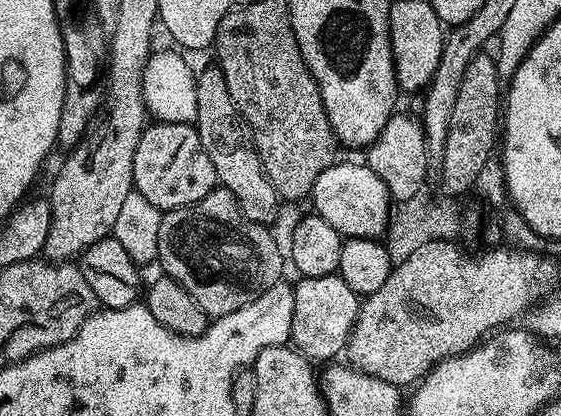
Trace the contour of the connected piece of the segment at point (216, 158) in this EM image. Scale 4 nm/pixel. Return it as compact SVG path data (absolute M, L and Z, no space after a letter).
M212 67L205 68L202 72L200 69L196 73L195 127L199 134L199 142L203 142L203 150L207 150L207 158L211 158L211 166L215 166L218 185L232 194L242 214L256 224L272 225L272 220L277 216L277 204L279 205L277 191L267 178L248 124L239 114L235 102L231 102L231 93L227 90L227 82L223 78L220 67Z

